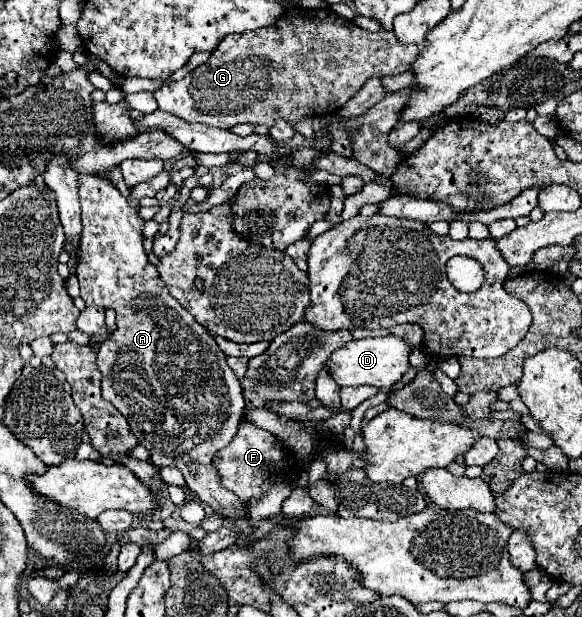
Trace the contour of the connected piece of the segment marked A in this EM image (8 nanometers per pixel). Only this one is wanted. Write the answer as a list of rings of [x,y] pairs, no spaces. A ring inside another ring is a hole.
[[[100,173],[80,175],[78,193],[82,203],[82,233],[78,247],[76,277],[80,281],[80,295],[86,305],[110,307],[116,311],[116,333],[110,345],[98,347],[98,369],[102,371],[102,397],[110,401],[130,423],[130,431],[138,437],[140,445],[150,451],[150,459],[156,467],[172,465],[178,467],[186,479],[186,485],[204,501],[208,507],[224,513],[230,519],[242,519],[238,523],[240,535],[248,537],[252,527],[246,523],[246,509],[228,489],[220,485],[220,477],[212,465],[216,451],[226,447],[238,425],[242,423],[244,397],[238,377],[226,363],[226,355],[216,345],[214,337],[206,327],[196,323],[192,315],[168,293],[160,281],[156,267],[148,261],[144,251],[144,219],[138,209],[116,189],[116,185]]]

